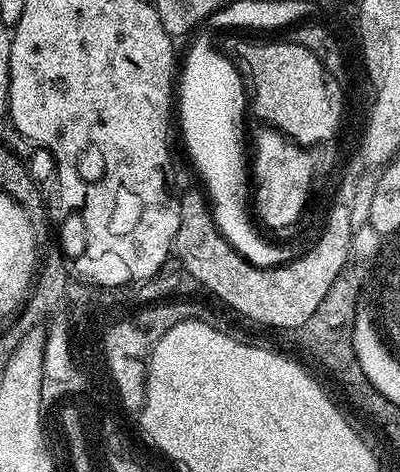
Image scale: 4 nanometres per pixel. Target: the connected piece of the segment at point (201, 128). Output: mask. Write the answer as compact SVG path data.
M199 40L191 49L187 52L187 61L182 61L181 64L181 79L177 84L177 120L183 123L183 140L187 143L187 152L191 155L191 160L195 163L195 168L199 171L199 176L203 179L202 187L205 189L206 195L209 197L209 207L215 217L215 225L219 227L219 231L223 233L223 237L231 243L232 248L239 251L240 257L248 260L251 264L256 264L258 268L278 268L279 265L287 263L292 259L293 252L290 252L287 248L282 248L279 244L270 244L267 240L262 240L261 237L255 233L253 225L247 223L247 208L249 212L249 156L243 153L243 115L249 112L249 92L245 87L245 80L239 77L239 72L222 56L219 52L214 52L205 41Z

